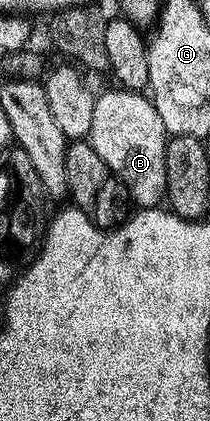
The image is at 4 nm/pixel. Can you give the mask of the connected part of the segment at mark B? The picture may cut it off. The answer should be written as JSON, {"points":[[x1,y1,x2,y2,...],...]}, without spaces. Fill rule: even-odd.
{"points":[[124,88,112,89,98,93,93,99,95,113,91,115,91,132,87,141,99,156,99,160,103,160,103,164,107,164,109,171,125,186,130,199,138,207,160,207,167,188,167,135,163,120,159,120,159,112,155,112,152,101,144,93]]}

